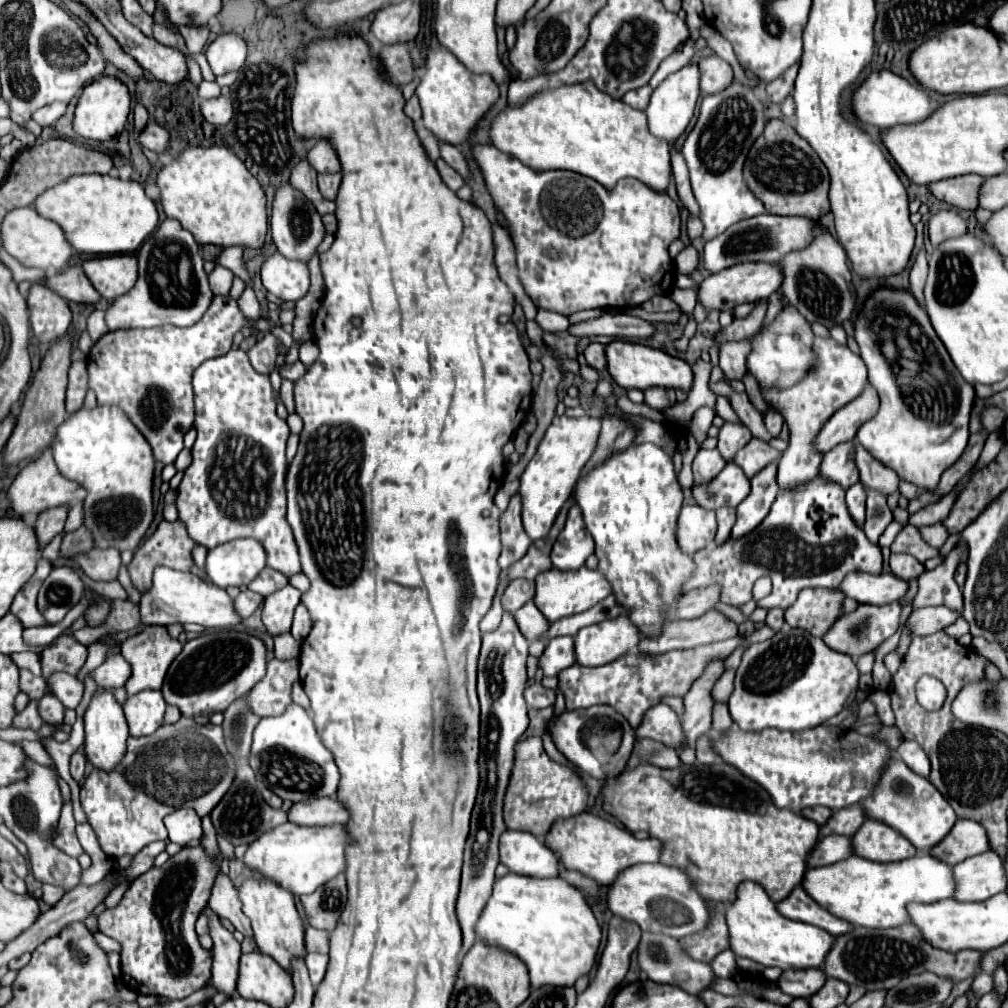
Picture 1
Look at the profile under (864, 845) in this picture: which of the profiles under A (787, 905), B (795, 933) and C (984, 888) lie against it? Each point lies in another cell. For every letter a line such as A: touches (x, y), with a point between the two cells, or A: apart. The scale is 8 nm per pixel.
A: apart
B: apart
C: apart

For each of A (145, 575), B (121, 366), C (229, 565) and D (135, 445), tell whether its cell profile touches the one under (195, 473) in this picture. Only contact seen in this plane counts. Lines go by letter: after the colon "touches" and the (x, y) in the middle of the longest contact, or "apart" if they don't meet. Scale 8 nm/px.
A: touches (187, 531)
B: touches (191, 382)
C: touches (245, 537)
D: apart

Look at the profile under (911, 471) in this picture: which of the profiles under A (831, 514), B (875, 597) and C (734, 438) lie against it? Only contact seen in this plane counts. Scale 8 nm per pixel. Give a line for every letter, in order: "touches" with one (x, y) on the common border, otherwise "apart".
A: apart
B: apart
C: apart

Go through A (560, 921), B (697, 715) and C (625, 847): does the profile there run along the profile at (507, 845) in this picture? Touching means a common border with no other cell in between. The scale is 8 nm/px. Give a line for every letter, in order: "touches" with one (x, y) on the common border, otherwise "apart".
A: touches (530, 875)
B: apart
C: touches (551, 849)

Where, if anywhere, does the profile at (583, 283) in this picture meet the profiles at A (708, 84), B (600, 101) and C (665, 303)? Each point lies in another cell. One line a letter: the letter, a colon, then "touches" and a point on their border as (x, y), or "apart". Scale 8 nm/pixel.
A: apart
B: touches (575, 171)
C: touches (652, 297)

